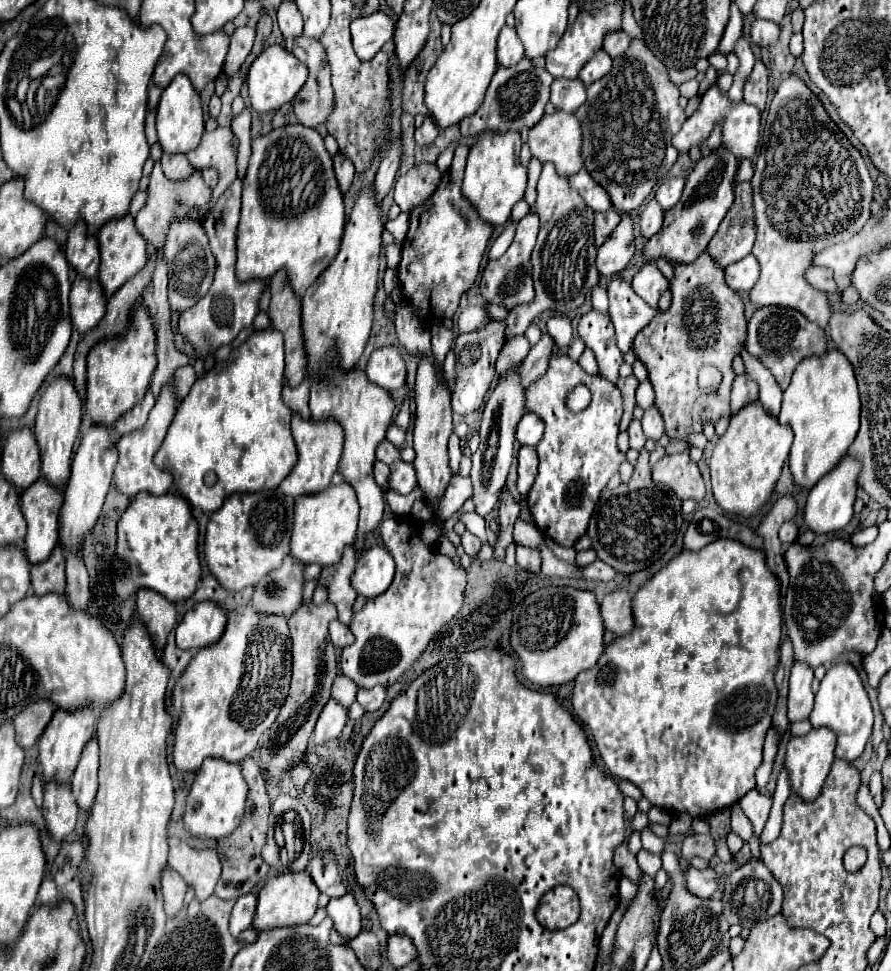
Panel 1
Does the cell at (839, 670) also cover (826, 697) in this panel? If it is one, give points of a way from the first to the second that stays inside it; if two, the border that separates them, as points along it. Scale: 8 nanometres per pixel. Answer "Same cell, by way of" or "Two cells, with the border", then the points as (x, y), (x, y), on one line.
Same cell, by way of (828, 689)

